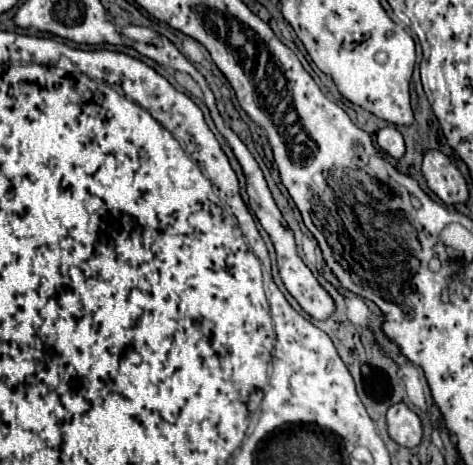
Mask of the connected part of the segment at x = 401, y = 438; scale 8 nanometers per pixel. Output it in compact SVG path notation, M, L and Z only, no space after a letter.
M402 402L392 404L386 414L386 424L388 424L388 434L396 444L404 448L414 448L420 444L422 438L420 418L406 404Z

